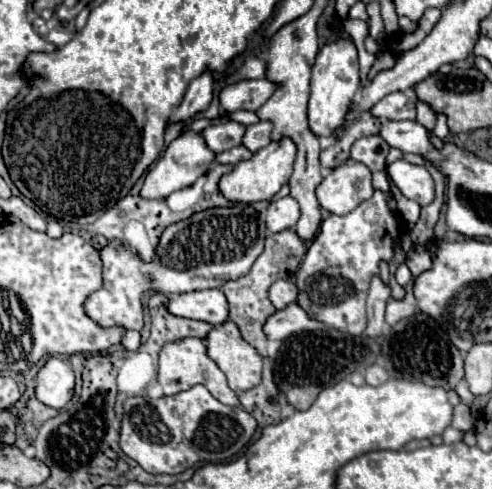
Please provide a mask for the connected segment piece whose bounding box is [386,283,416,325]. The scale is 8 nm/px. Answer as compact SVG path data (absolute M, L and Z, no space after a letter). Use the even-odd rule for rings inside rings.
M412 283L406 287L406 297L402 301L396 301L396 299L390 297L390 301L386 305L386 323L388 325L394 325L394 323L398 323L404 317L414 315L414 311L416 311L416 299L414 299L414 295L412 295L410 289L412 289Z

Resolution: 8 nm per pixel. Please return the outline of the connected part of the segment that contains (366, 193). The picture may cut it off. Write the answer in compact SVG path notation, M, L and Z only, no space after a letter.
M348 161L336 167L316 189L320 207L336 215L350 213L362 201L370 199L372 193L372 171L358 161Z

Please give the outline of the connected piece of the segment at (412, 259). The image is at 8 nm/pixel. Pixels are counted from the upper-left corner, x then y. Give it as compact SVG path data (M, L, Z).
M414 245L414 247L408 251L406 265L410 267L410 271L412 271L412 277L418 277L422 271L430 269L430 265L432 265L432 259L430 259L430 253L428 253L428 249L426 249L426 247L422 247L422 245Z

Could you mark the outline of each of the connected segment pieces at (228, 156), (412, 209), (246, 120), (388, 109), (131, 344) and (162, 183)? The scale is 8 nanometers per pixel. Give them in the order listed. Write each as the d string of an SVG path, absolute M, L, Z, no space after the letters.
M238 145L238 147L232 147L232 149L228 149L228 151L218 153L218 155L216 155L216 161L218 161L218 163L236 165L236 163L240 163L240 161L244 161L244 159L250 159L250 157L252 157L252 153L250 153L246 147Z
M390 181L390 187L392 187L392 193L394 193L396 201L398 201L398 209L396 209L396 213L398 213L400 221L402 221L408 229L414 229L414 225L416 225L416 221L418 221L418 217L420 217L420 205L418 205L416 201L404 199L404 197L398 193L398 189L394 187L392 181Z
M224 111L224 115L228 115L230 121L242 123L242 125L252 125L252 123L258 123L258 121L260 121L254 111L234 111L234 113L226 113L226 111Z
M406 93L386 95L370 109L370 113L386 119L416 119L416 101L412 101Z
M128 331L126 337L122 339L122 345L130 351L138 351L140 345L142 345L142 339L140 339L140 333L138 331Z
M198 133L180 135L180 137L176 137L168 145L168 149L164 151L164 155L150 167L150 171L148 171L146 179L144 179L140 195L144 199L164 199L164 197L168 197L174 191L190 187L200 175L204 175L208 163L212 163L212 161L214 161L214 153L206 147L204 139Z

